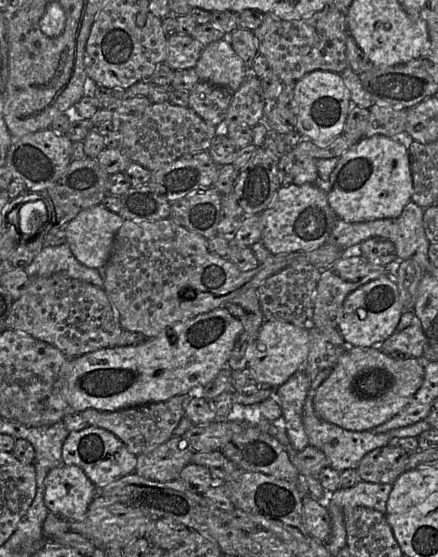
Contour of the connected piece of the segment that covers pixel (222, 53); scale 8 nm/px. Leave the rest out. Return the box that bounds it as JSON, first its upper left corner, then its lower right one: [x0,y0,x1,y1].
[194,37,248,91]

